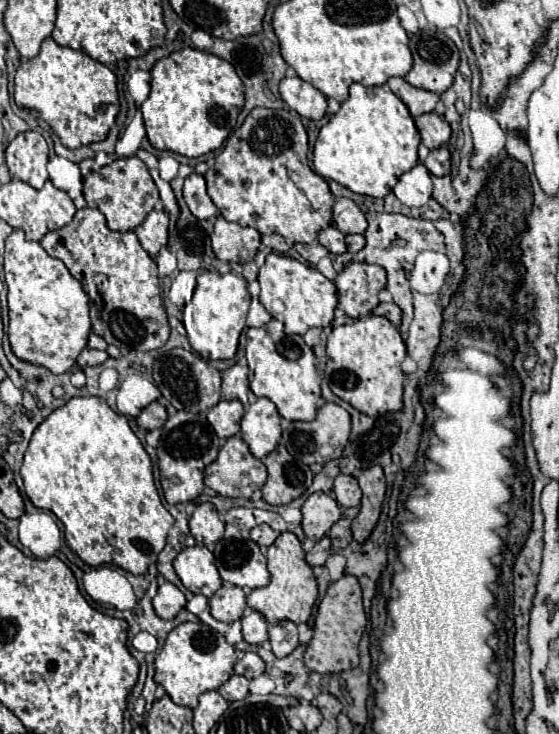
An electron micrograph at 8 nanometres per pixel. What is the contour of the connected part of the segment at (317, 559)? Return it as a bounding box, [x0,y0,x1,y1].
[306,537,332,567]

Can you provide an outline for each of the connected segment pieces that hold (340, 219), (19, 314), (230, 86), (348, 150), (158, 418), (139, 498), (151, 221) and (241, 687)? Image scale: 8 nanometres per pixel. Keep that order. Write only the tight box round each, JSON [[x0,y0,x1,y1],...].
[[332,197,368,235],[4,231,90,375],[140,47,244,159],[314,83,420,197],[138,403,166,431],[20,397,174,575],[134,211,168,259],[218,675,248,701]]

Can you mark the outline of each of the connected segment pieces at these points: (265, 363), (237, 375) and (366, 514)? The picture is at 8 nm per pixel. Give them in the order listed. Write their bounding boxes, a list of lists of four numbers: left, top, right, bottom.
[[246,299,320,421],[222,365,248,407],[352,465,386,543]]

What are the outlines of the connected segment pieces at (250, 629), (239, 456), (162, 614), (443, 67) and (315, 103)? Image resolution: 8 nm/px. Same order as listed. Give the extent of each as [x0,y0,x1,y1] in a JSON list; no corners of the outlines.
[[242,611,268,643],[204,435,268,499],[152,581,186,621],[406,29,460,93],[280,77,326,119]]

